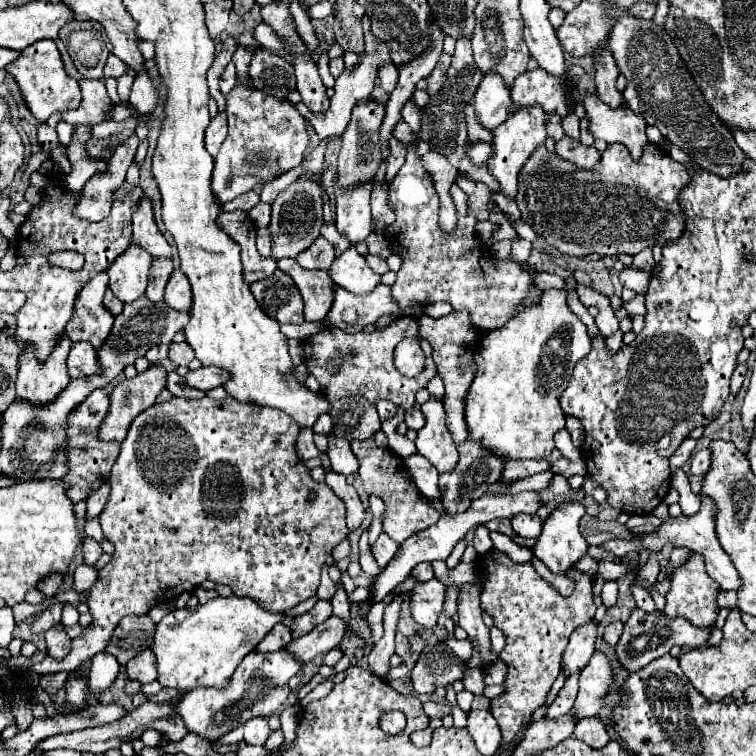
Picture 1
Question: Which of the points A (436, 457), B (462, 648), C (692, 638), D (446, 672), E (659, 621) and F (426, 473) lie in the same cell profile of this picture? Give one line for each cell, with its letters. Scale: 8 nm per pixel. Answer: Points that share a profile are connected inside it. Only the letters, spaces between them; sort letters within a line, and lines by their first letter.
A
B
C E
D
F

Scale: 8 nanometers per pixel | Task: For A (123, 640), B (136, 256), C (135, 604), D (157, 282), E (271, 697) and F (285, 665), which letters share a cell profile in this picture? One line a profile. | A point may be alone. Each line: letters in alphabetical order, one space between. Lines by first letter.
A
B
C
D
E F

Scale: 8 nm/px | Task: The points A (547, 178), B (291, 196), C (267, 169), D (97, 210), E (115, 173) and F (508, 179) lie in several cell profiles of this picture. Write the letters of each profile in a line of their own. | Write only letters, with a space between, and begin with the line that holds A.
A
B
C
D E
F

